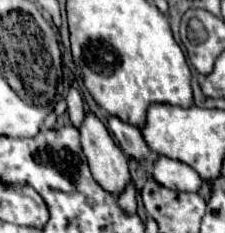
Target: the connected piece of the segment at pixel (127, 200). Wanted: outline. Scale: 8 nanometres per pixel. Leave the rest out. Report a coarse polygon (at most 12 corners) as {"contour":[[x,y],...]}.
{"contour":[[135,187],[127,189],[117,197],[117,203],[127,215],[135,213]]}

